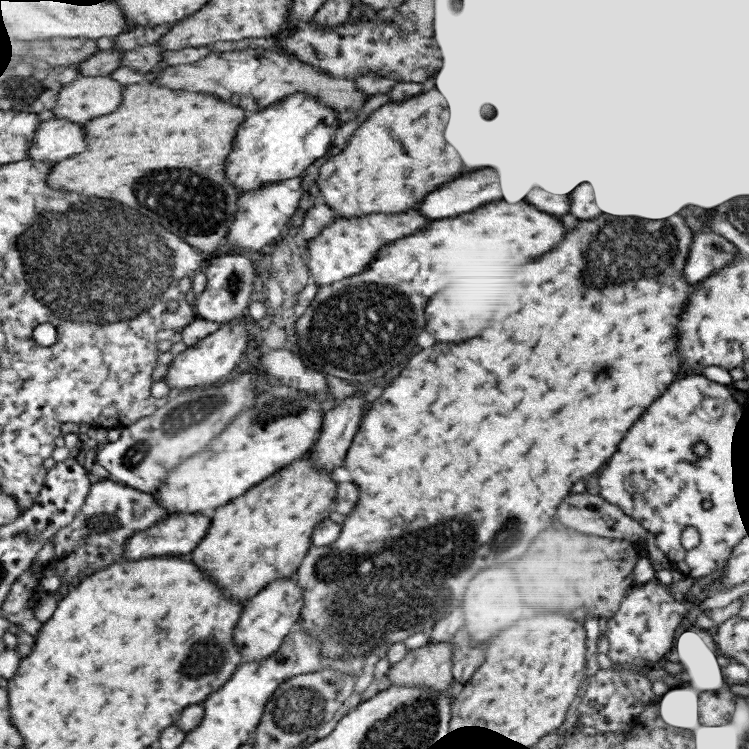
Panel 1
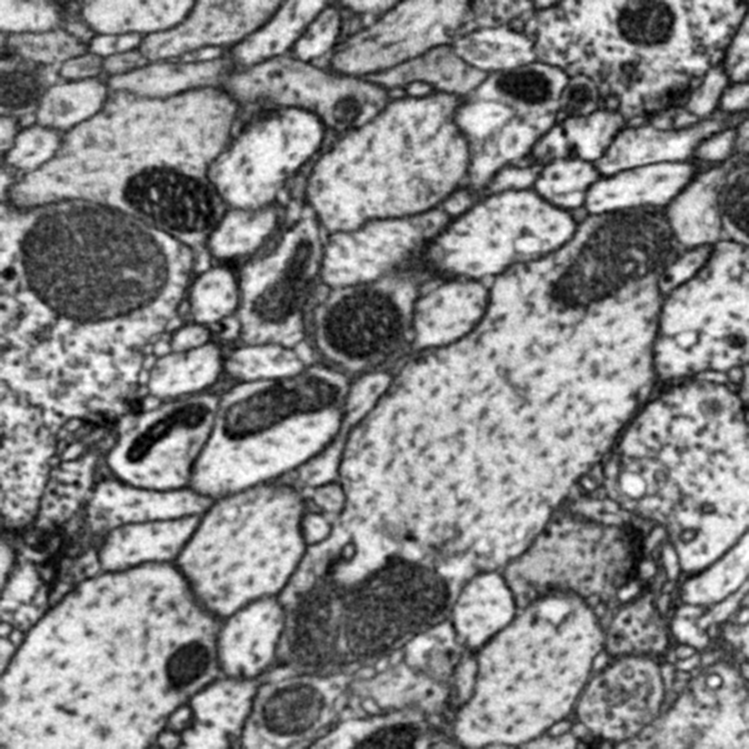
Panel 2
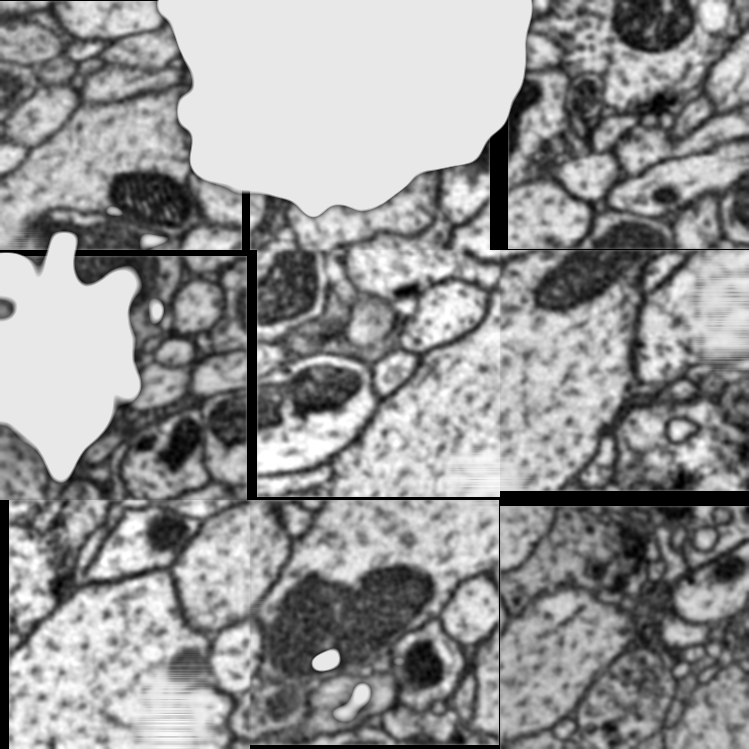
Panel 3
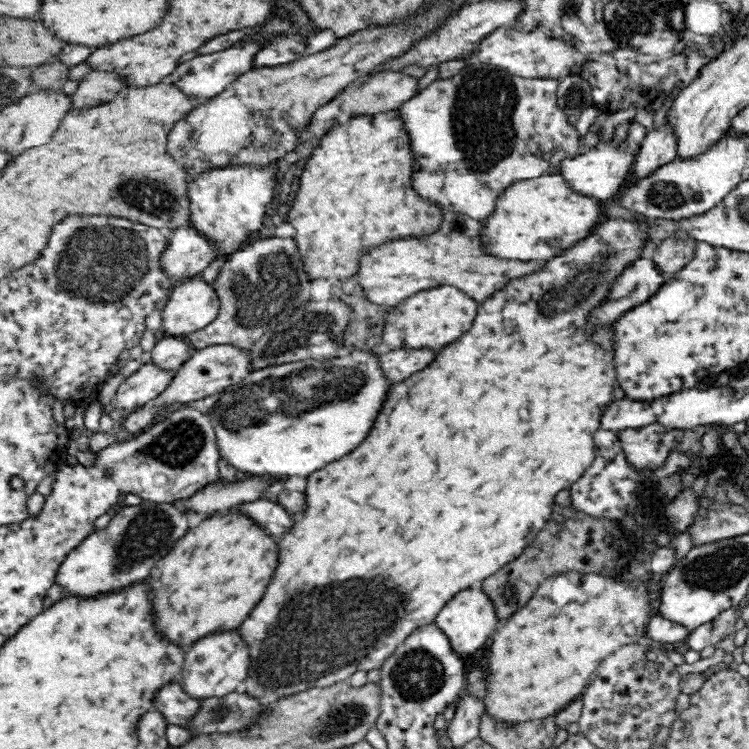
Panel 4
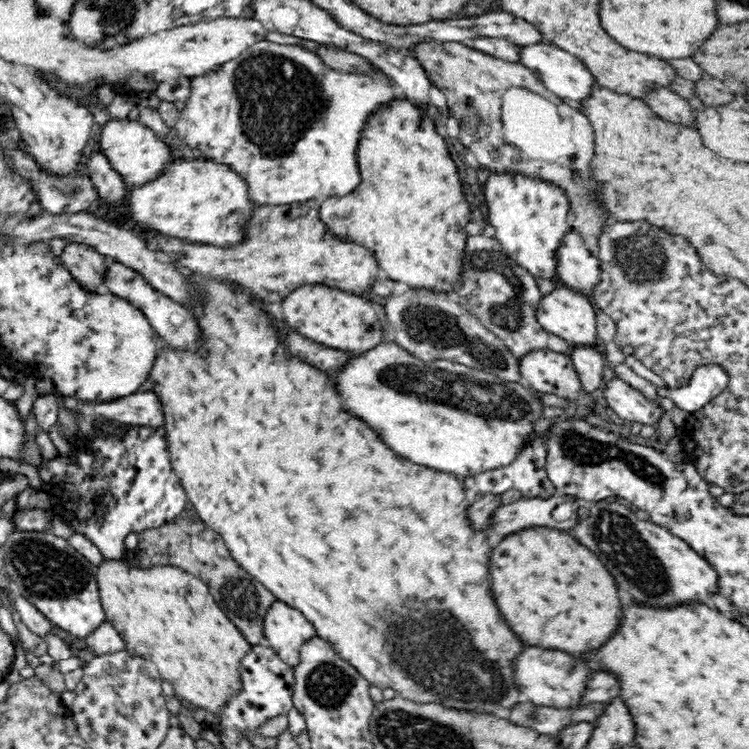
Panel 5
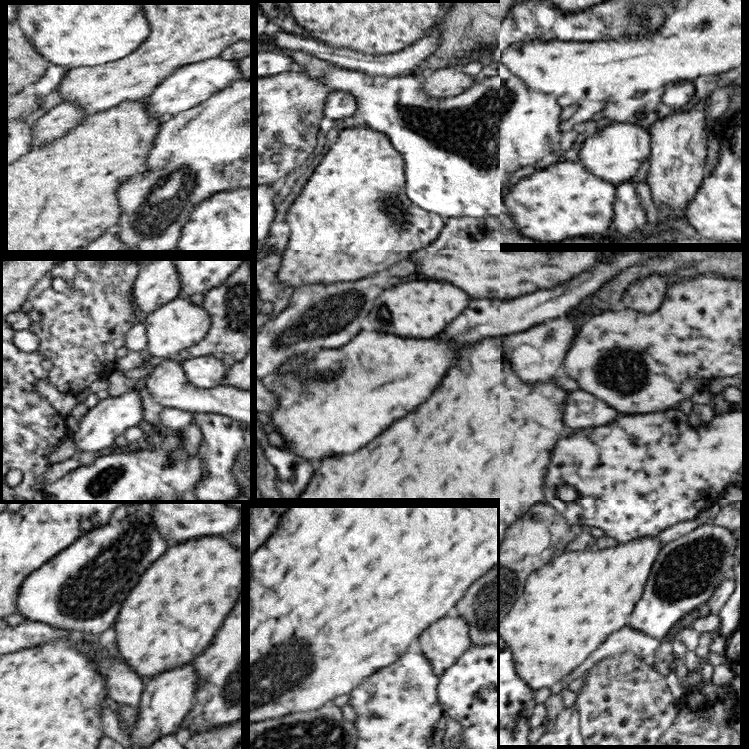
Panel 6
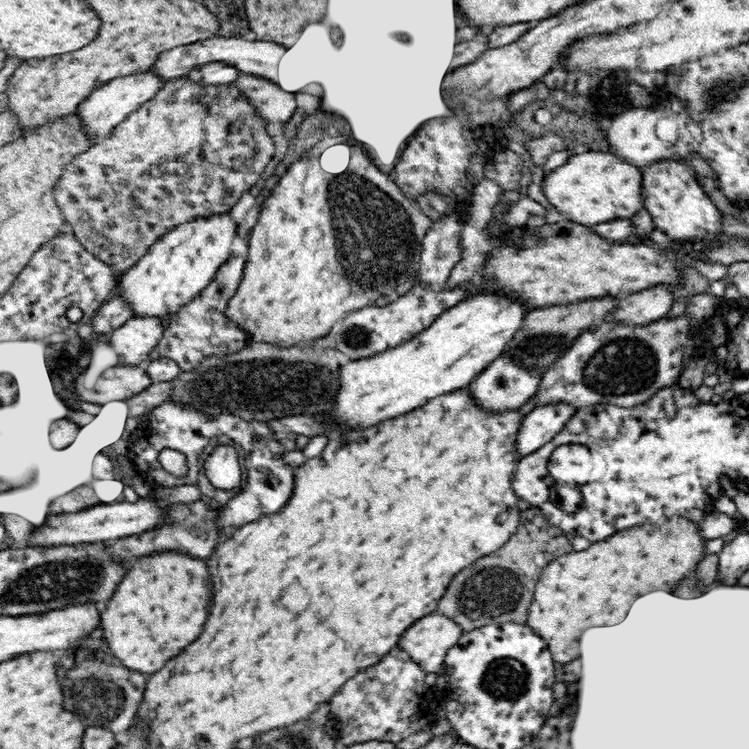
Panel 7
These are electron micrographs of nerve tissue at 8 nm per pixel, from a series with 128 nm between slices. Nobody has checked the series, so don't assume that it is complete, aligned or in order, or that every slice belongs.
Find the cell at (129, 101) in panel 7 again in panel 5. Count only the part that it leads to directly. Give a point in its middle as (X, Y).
(560, 74)

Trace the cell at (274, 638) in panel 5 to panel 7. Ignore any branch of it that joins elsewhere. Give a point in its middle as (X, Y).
(432, 639)

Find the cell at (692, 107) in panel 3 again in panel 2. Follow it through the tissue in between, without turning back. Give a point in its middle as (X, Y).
(704, 101)

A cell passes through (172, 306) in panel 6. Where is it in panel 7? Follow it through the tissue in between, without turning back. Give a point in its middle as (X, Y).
(131, 345)

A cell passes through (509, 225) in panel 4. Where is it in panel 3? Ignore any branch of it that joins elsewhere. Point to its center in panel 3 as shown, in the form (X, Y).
(541, 219)

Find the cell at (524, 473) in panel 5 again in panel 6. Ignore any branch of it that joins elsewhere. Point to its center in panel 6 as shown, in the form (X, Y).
(224, 439)

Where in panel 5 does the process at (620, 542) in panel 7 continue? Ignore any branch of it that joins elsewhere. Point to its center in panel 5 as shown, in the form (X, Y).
(164, 616)

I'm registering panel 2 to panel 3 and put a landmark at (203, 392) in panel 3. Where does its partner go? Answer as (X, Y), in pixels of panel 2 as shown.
(207, 386)

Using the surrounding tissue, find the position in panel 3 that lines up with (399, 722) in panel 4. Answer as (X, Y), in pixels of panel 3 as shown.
(398, 718)

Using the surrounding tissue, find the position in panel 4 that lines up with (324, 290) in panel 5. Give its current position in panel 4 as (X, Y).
(430, 295)

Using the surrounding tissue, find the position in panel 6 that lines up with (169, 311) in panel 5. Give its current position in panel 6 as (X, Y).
(571, 320)

